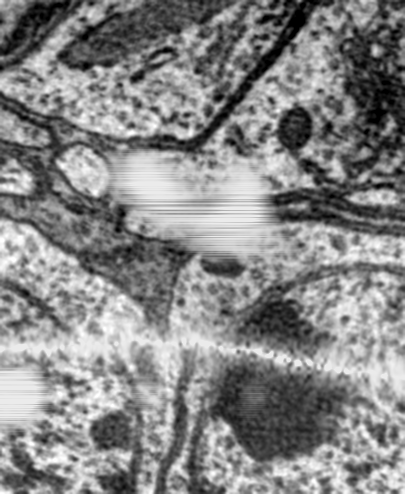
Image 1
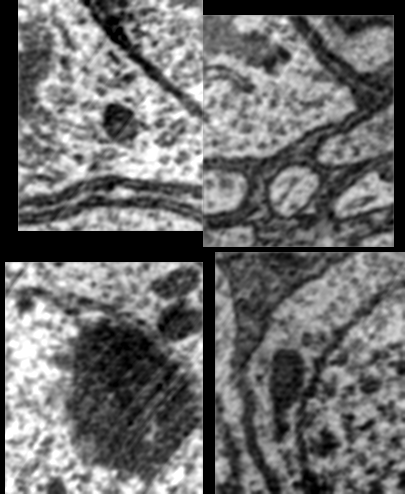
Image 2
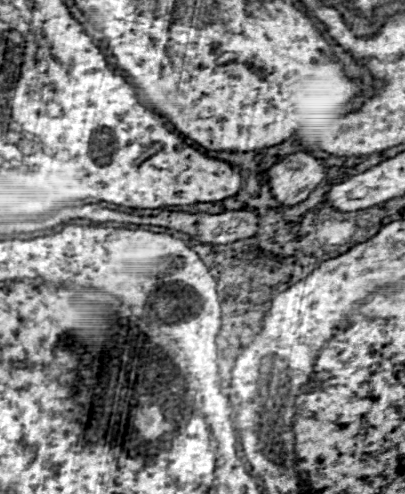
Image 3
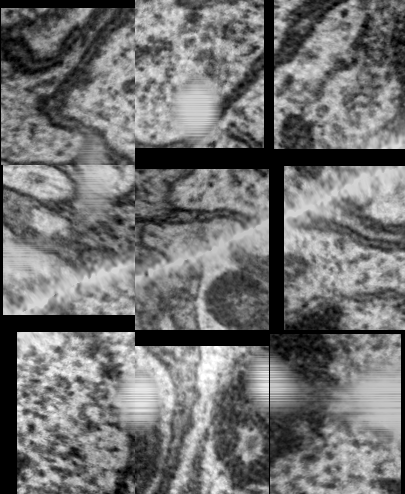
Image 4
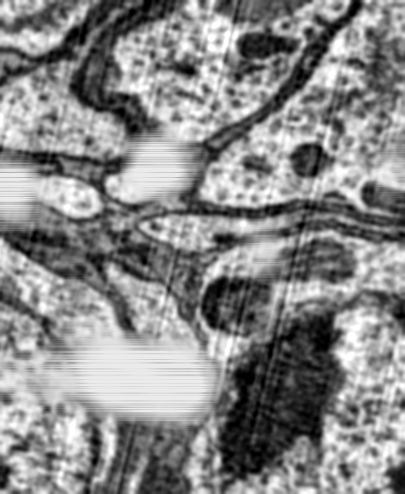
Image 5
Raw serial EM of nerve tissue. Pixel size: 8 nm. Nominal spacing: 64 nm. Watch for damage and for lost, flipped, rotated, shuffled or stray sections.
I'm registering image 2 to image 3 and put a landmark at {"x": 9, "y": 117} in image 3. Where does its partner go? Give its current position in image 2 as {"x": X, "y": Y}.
{"x": 24, "y": 104}

